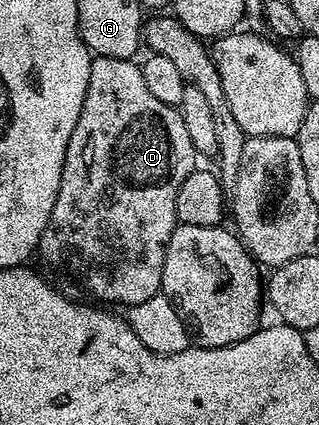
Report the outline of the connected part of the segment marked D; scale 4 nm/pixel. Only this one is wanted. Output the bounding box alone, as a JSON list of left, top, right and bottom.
[39,55,195,309]

